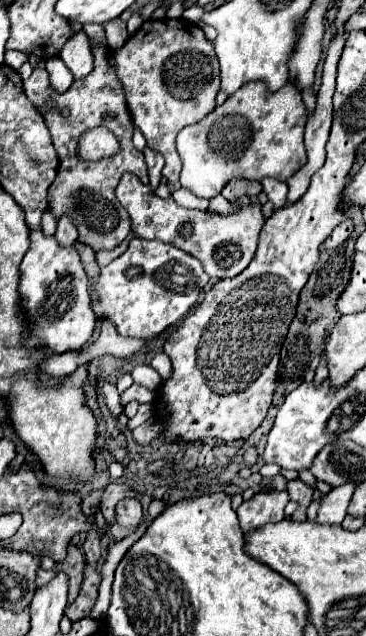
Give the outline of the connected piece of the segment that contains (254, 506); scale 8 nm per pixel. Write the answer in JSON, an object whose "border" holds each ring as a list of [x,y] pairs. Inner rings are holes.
{"border":[[[285,490],[257,492],[251,500],[243,500],[243,504],[237,508],[241,530],[249,534],[251,530],[257,530],[259,526],[281,522],[287,502],[289,502],[289,494]]]}

